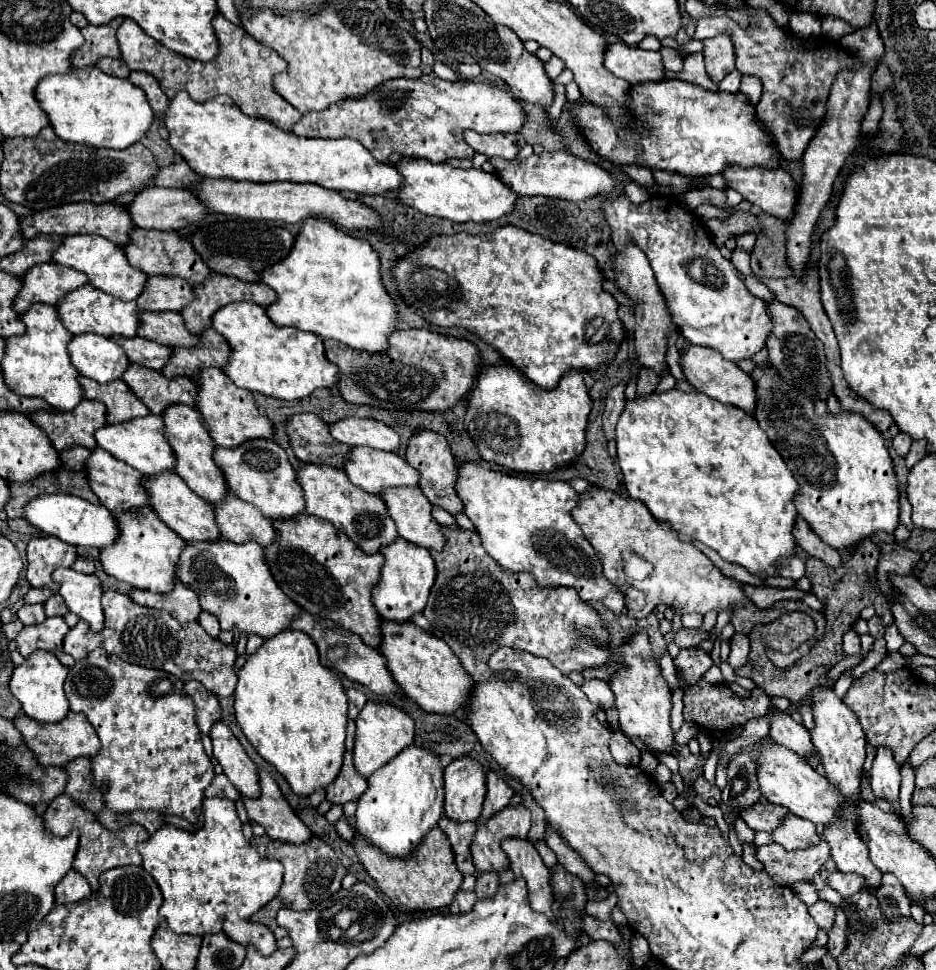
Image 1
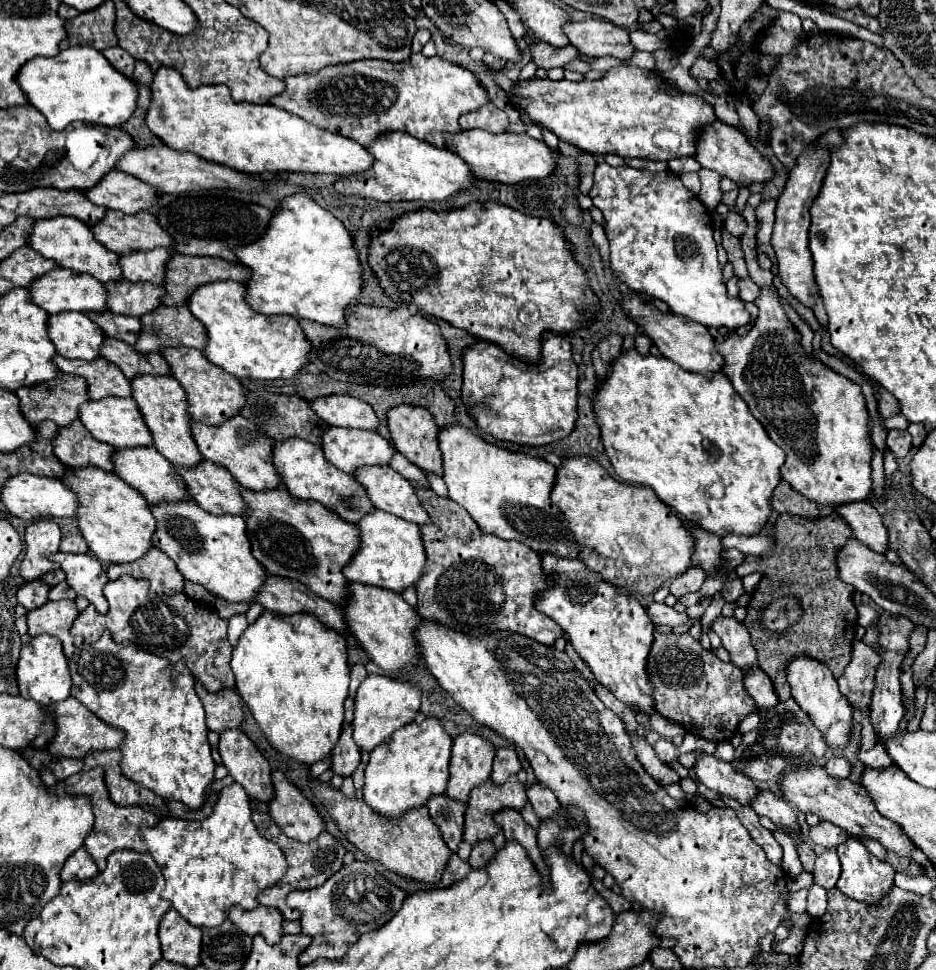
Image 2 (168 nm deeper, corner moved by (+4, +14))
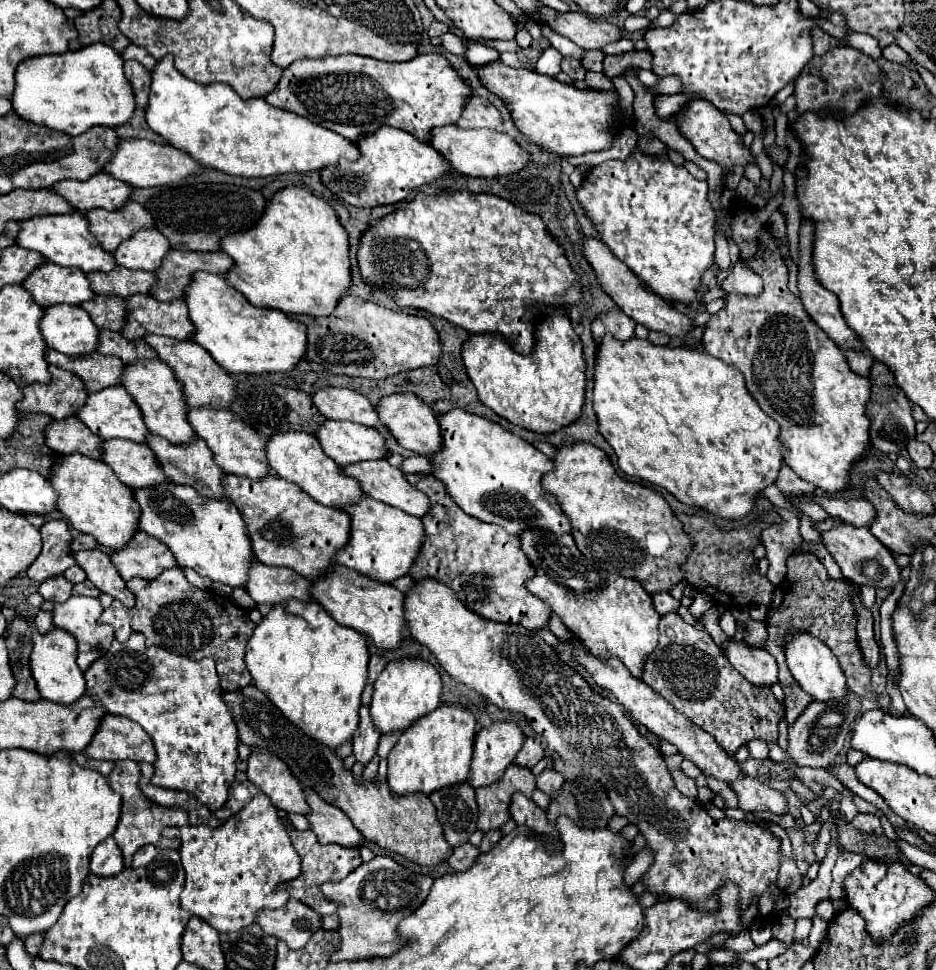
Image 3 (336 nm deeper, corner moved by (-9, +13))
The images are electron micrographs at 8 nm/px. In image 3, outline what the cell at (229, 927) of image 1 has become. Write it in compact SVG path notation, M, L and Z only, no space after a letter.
M288 900L278 910L260 910L256 924L266 930L266 934L284 940L292 950L302 948L312 932L320 930L320 916L298 900Z

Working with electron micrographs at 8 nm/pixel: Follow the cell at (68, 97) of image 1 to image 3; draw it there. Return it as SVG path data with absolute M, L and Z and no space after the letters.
M90 44L76 52L26 58L16 70L12 108L18 116L78 136L92 126L118 128L132 120L136 100L122 70L122 56L106 44Z

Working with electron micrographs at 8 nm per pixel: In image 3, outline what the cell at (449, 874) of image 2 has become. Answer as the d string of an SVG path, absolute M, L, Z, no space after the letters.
M466 842L466 844L458 846L458 848L454 848L452 856L448 858L448 864L450 864L450 868L454 872L464 872L464 870L468 870L476 862L478 854L480 854L478 848L472 846L470 842Z

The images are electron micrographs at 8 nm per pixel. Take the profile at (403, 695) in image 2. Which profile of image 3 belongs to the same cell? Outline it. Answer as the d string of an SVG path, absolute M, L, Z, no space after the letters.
M424 660L390 662L374 682L374 694L370 702L372 722L380 730L380 734L404 732L418 718L430 714L434 708L440 706L440 692L442 692L440 674L432 664Z

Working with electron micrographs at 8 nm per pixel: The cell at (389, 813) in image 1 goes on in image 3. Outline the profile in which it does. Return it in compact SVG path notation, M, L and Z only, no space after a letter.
M440 704L434 712L418 718L388 754L388 786L394 794L406 796L422 792L430 796L434 790L462 784L470 770L476 720L472 712L458 704Z

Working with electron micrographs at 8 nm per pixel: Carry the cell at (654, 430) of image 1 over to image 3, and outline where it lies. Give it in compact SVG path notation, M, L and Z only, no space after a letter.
M612 336L604 338L602 346L596 352L596 368L594 368L594 410L598 416L598 426L602 436L606 438L606 442L614 448L616 456L618 456L618 466L624 474L632 476L632 478L642 478L650 484L656 484L660 488L666 488L670 494L674 494L674 498L678 498L682 504L688 506L698 506L714 516L720 516L724 520L742 520L744 516L748 516L754 506L758 496L776 482L778 472L784 464L784 454L786 454L786 446L782 446L780 438L778 438L778 422L774 422L770 416L766 416L762 412L762 408L754 402L754 398L748 394L746 384L744 384L744 376L740 370L736 370L734 366L724 364L722 360L706 354L704 350L692 350L686 346L678 346L678 348L670 348L670 346L654 346L648 340L640 340L640 338L632 338L626 342L618 342Z

